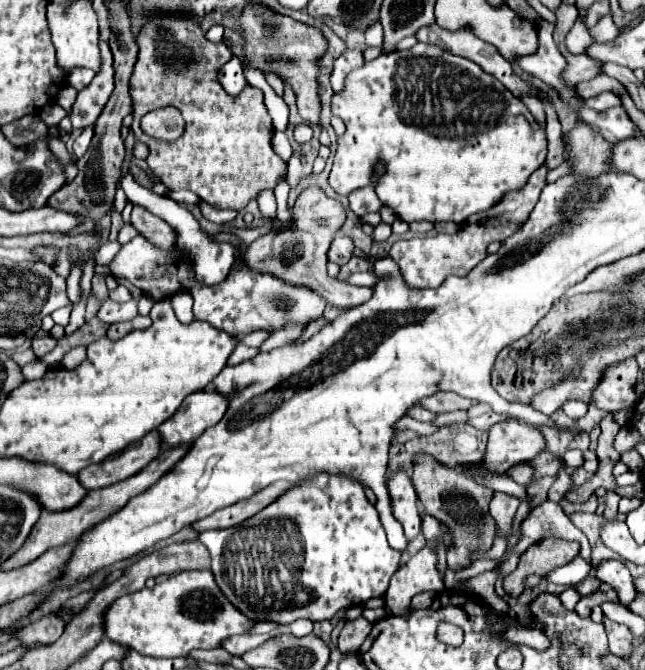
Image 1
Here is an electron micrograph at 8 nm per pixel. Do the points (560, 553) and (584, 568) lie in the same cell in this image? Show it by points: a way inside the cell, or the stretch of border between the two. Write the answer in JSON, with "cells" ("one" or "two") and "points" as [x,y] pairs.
{"cells":"two","points":[[547,576],[550,572],[553,572],[554,570],[557,570],[559,567],[562,567],[563,565],[570,563],[578,554],[580,554]]}

